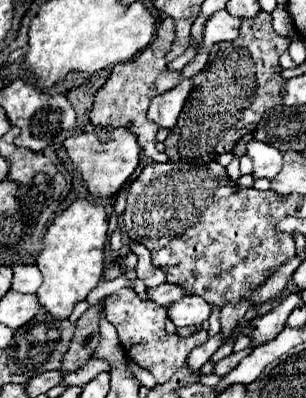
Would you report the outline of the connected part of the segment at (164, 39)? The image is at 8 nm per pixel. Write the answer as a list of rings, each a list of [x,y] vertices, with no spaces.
[[[167,17],[159,24],[155,40],[143,52],[139,52],[129,62],[117,64],[113,68],[109,80],[95,94],[95,102],[93,102],[93,110],[91,110],[93,124],[125,126],[131,132],[135,132],[139,136],[139,144],[141,144],[145,156],[149,156],[155,162],[167,162],[167,156],[155,148],[159,126],[147,118],[147,108],[149,108],[149,102],[153,96],[157,96],[169,88],[175,88],[183,80],[181,72],[167,70],[167,66],[165,66],[165,55],[170,50],[174,39],[175,25],[173,19]]]

